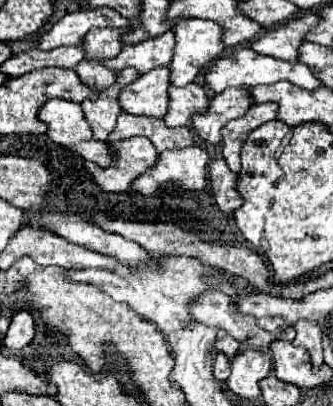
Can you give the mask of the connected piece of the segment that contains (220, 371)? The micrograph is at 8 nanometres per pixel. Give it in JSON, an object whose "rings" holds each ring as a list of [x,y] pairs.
{"rings":[[[217,353],[213,364],[213,374],[217,381],[225,382],[231,373],[230,360],[225,355]]]}

